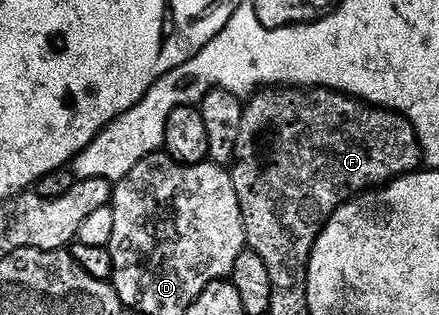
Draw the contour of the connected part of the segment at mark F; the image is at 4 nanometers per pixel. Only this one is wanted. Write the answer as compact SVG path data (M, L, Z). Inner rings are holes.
M275 89L268 95L270 97L265 101L267 115L262 119L259 127L251 129L254 140L250 145L239 150L237 158L231 164L231 174L235 193L238 194L239 209L242 210L247 245L257 245L253 233L271 233L271 235L265 235L263 239L259 239L259 249L287 249L287 253L285 251L279 253L279 255L283 255L283 257L277 257L279 265L301 265L303 261L309 261L311 253L315 249L315 241L321 236L321 231L327 225L327 221L344 203L349 203L358 195L378 190L385 184L400 178L401 175L409 175L412 171L418 170L423 163L423 152L421 142L418 141L415 129L409 119L395 111L386 111L380 107L362 103L360 99L355 99L352 95L343 95L339 91L328 89Z

